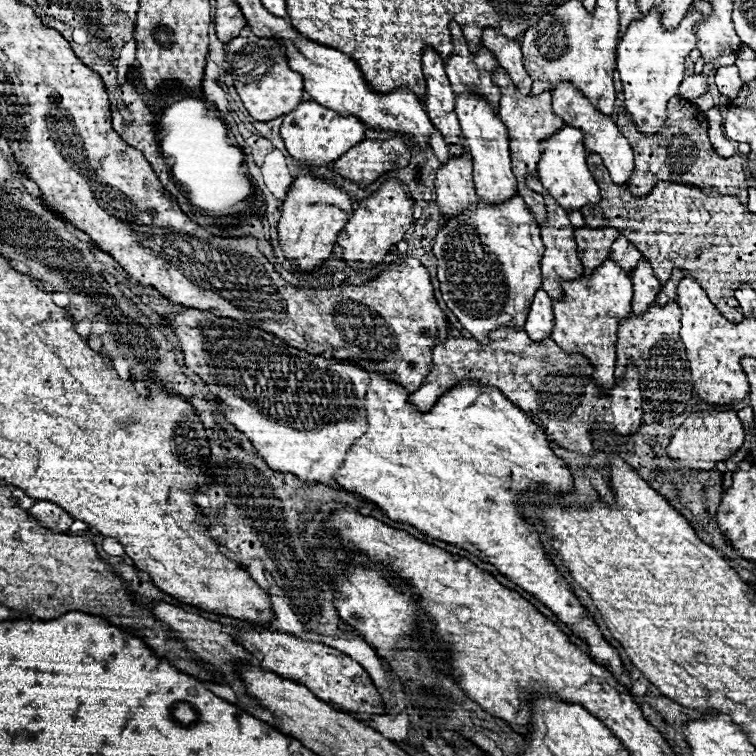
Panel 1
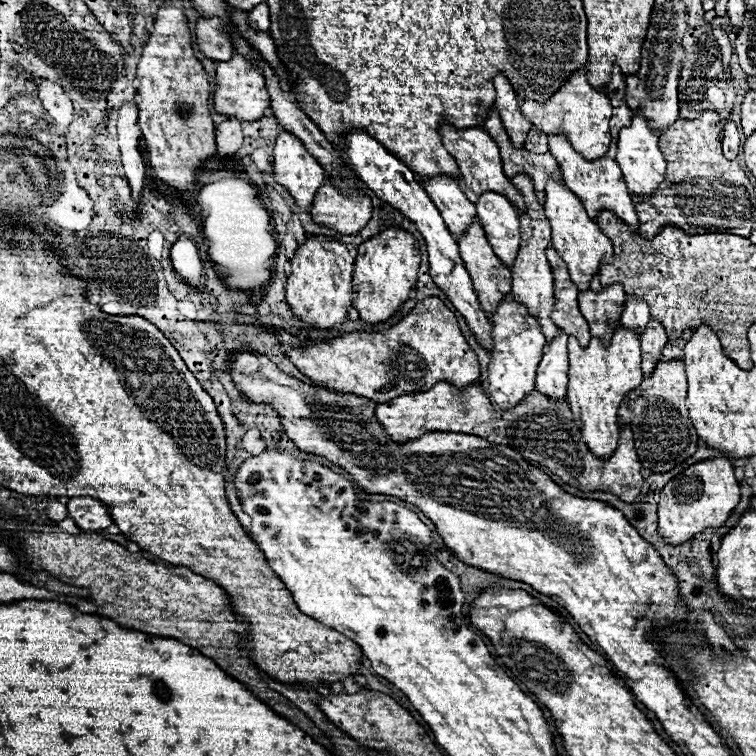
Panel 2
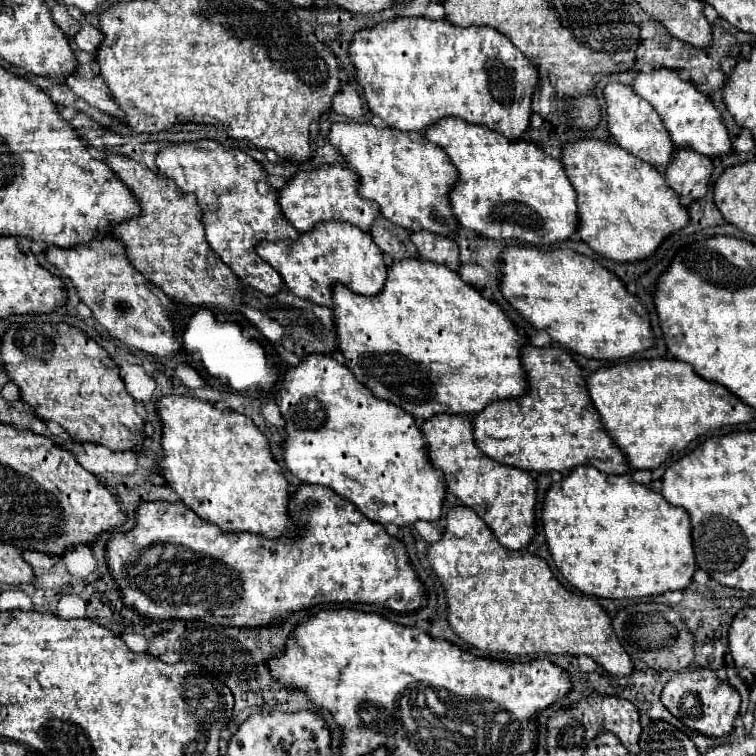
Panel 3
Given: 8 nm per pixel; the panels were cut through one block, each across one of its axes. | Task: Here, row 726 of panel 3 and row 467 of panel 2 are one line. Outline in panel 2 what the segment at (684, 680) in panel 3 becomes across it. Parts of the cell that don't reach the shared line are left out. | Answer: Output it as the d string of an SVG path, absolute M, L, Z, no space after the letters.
M714 458L688 466L660 492L658 532L672 544L680 546L706 528L720 528L740 502L740 484L734 478L734 466L726 458Z

